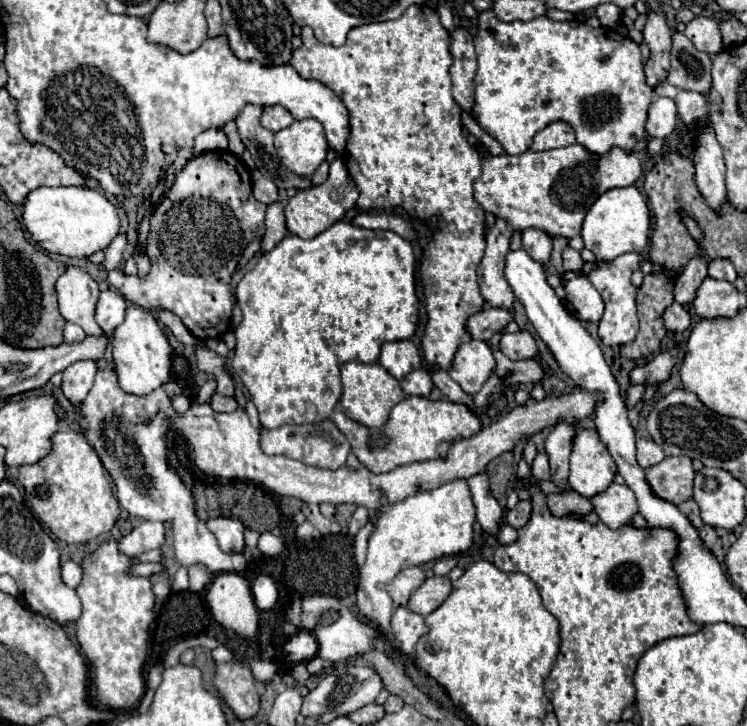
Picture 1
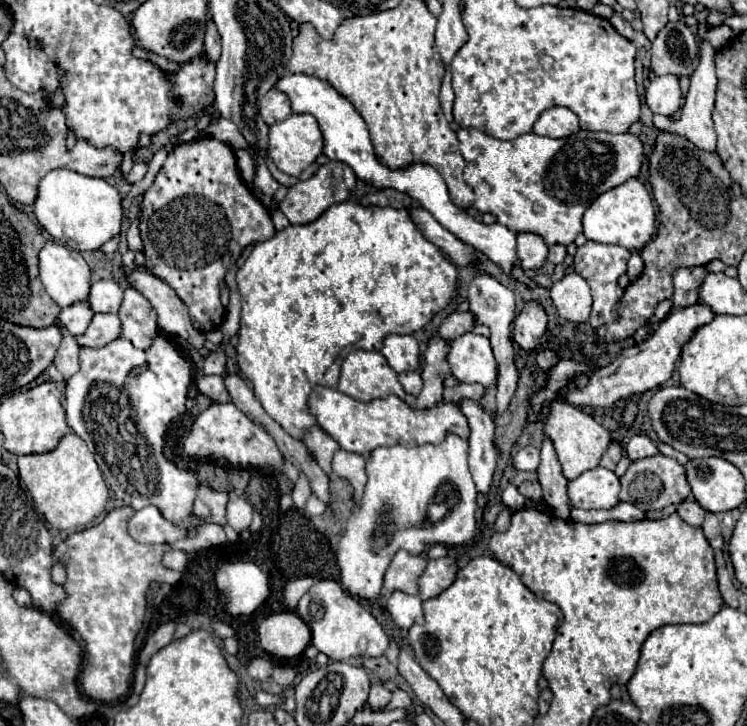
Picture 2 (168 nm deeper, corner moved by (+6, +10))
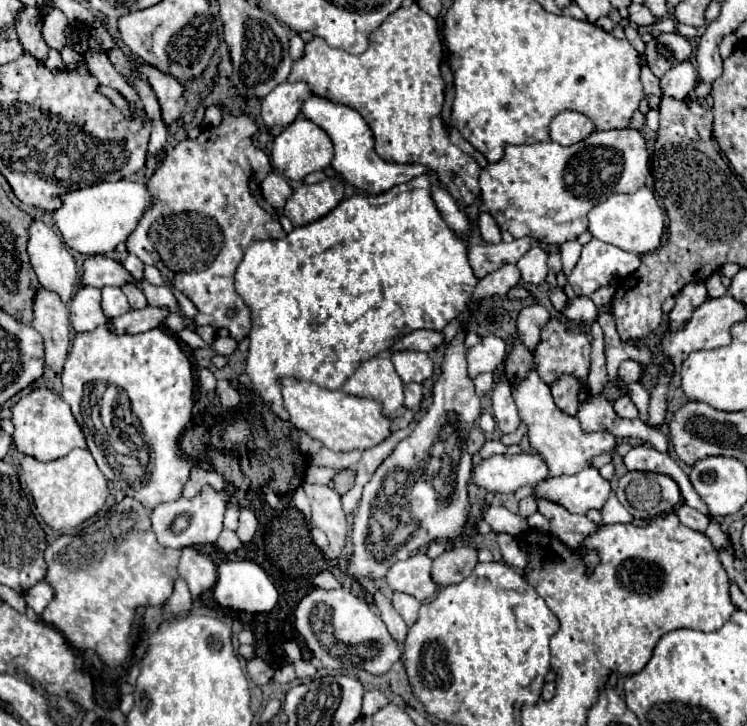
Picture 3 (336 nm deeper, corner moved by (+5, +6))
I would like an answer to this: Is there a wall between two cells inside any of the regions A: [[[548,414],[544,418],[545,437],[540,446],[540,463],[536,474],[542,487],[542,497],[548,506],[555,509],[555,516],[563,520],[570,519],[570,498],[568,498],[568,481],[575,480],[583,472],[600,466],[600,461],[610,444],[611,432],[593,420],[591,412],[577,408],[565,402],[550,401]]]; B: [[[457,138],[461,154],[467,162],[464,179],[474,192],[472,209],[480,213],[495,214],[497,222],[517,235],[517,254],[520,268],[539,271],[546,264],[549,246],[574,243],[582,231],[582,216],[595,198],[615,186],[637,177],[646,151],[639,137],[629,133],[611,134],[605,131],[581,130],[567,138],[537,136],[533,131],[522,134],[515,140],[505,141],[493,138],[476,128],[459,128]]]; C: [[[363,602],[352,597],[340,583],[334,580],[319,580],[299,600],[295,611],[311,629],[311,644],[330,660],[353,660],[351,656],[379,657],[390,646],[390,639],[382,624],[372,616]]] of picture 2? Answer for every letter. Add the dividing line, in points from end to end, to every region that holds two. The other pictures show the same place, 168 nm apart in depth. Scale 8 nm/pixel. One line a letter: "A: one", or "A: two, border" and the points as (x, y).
A: two, border (545, 437), (548, 437), (552, 442), (562, 474), (568, 480)
B: two, border (518, 235), (521, 231), (537, 233), (548, 246)
C: one

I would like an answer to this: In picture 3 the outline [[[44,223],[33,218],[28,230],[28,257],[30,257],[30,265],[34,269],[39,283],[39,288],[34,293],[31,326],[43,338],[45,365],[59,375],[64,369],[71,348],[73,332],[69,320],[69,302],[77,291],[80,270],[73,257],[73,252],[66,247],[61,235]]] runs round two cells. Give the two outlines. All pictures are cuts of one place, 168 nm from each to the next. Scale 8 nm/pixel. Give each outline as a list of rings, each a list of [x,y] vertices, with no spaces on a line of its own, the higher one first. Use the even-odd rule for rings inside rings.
[[[33,218],[28,230],[27,252],[30,257],[30,265],[38,277],[39,285],[44,286],[47,290],[53,290],[65,303],[69,303],[77,291],[80,270],[73,257],[73,252],[66,247],[61,235],[44,223]]]
[[[39,285],[34,293],[33,319],[31,326],[40,333],[44,344],[44,363],[49,366],[56,375],[61,374],[71,348],[72,327],[69,320],[69,303],[65,303],[58,293],[47,290]]]

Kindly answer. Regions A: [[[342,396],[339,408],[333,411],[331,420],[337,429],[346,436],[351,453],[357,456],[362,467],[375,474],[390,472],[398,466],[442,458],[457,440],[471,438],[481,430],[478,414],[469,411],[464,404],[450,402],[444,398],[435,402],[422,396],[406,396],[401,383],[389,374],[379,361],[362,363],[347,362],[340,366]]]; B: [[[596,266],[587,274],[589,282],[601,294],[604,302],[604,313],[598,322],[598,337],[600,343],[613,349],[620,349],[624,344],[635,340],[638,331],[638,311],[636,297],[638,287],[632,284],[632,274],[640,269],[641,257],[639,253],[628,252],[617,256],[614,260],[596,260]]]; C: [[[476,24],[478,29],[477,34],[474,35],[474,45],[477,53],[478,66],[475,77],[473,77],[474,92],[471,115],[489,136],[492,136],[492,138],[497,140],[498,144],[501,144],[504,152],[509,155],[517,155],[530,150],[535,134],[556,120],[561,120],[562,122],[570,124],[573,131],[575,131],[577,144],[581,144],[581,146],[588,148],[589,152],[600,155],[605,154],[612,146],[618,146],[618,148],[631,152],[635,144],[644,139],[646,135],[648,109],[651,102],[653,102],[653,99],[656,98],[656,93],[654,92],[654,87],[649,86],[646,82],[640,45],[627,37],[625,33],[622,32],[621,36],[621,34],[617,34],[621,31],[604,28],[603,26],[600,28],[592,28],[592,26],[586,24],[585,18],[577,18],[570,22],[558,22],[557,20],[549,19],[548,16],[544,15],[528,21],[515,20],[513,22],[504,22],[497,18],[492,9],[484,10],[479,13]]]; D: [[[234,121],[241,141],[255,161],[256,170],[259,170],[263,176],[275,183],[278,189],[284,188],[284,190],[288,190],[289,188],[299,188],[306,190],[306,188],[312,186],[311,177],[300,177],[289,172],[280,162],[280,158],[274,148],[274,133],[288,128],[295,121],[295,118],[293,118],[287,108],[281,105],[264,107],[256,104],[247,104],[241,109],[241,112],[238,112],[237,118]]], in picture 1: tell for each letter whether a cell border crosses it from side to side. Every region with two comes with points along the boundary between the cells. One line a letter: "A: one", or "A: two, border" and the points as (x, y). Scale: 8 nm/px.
A: two, border (406, 397), (401, 399), (390, 410), (388, 418), (378, 427), (368, 427), (339, 408)
B: one
C: one
D: two, border (264, 107), (259, 120), (260, 123), (274, 132)

